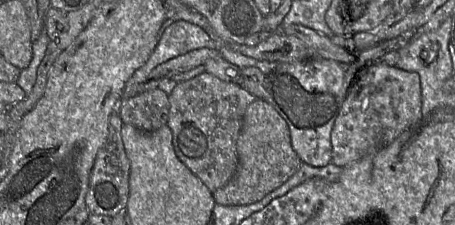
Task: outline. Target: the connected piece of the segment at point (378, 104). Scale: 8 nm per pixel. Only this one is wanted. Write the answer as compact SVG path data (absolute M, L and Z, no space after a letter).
M378 62L368 67L347 92L331 132L331 162L346 167L375 154L422 118L419 74Z

